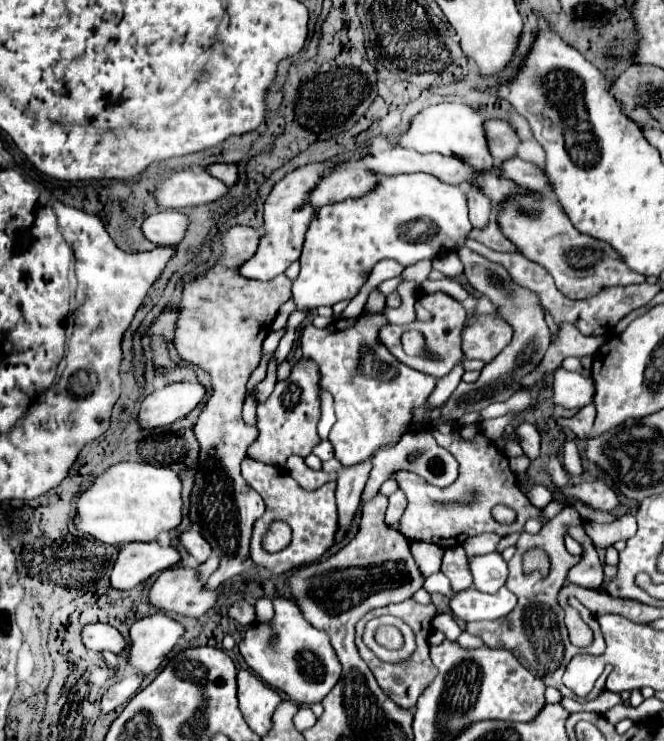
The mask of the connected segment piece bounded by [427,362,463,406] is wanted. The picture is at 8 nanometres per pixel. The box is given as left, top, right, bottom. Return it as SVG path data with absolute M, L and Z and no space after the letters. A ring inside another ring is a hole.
M459 362L459 364L453 368L453 372L449 372L449 376L445 376L445 378L441 378L441 380L437 382L437 388L433 390L433 396L429 396L427 404L431 404L431 406L443 404L443 402L453 394L453 390L457 388L457 384L461 382L461 376L463 376L463 368L461 368L461 362Z

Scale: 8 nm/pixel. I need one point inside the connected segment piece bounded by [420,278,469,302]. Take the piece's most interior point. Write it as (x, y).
(447, 286)

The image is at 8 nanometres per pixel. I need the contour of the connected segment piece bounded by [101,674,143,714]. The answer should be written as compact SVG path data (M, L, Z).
M137 674L125 676L123 680L115 682L101 698L101 714L109 714L121 704L125 704L139 690L141 682L143 682L143 676L137 676Z

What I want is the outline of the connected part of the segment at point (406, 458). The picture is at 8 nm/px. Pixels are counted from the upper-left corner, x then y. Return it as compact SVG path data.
M433 424L427 426L427 428L423 428L423 430L417 430L417 432L407 432L399 440L397 446L387 448L387 450L381 450L381 452L377 452L377 456L373 456L373 470L371 470L369 480L367 480L367 484L363 488L363 494L361 494L361 506L367 504L371 498L377 496L381 484L389 478L389 472L395 472L397 468L411 470L411 472L419 474L421 478L425 478L429 484L439 486L439 488L445 488L445 486L453 484L457 480L459 464L457 464L457 460L445 448L437 446L437 442L433 440L433 436L429 434L431 428L433 428Z

